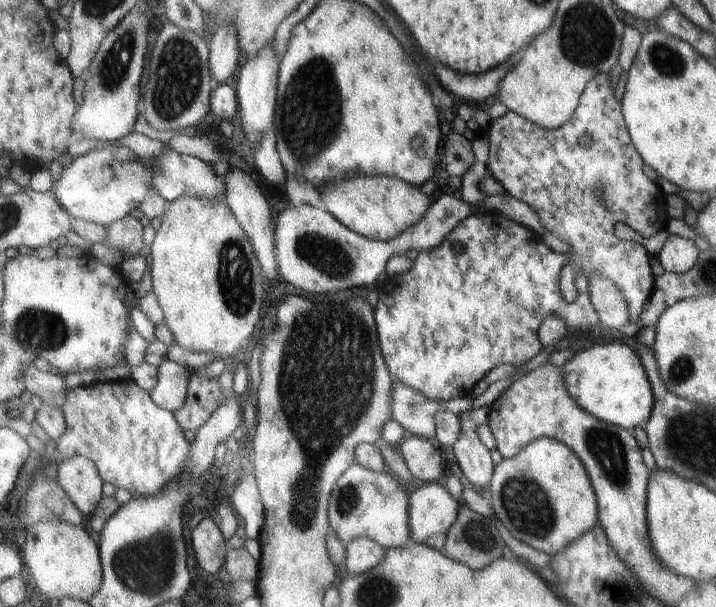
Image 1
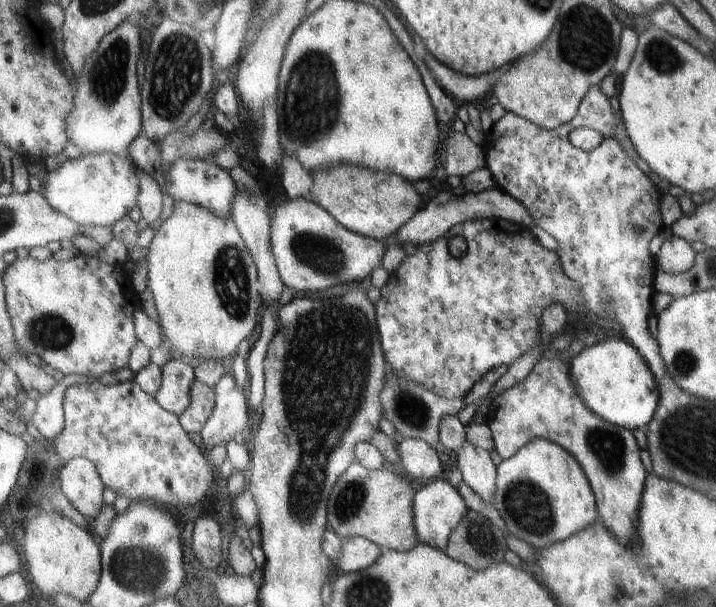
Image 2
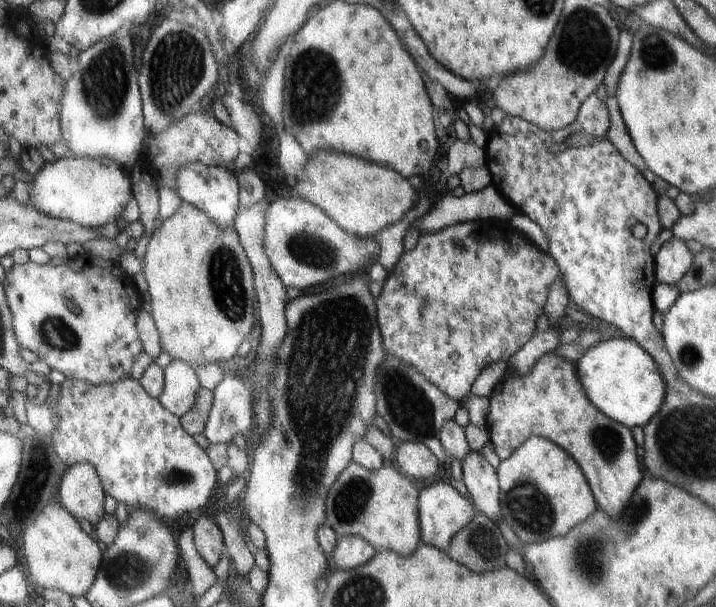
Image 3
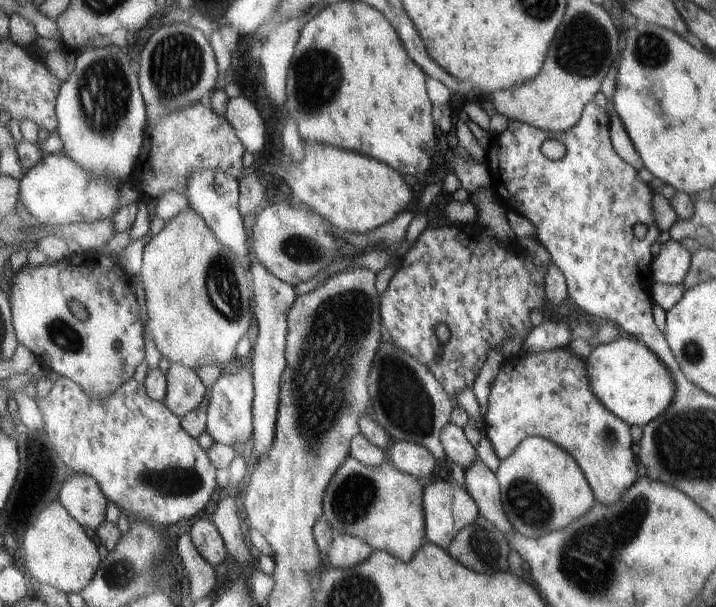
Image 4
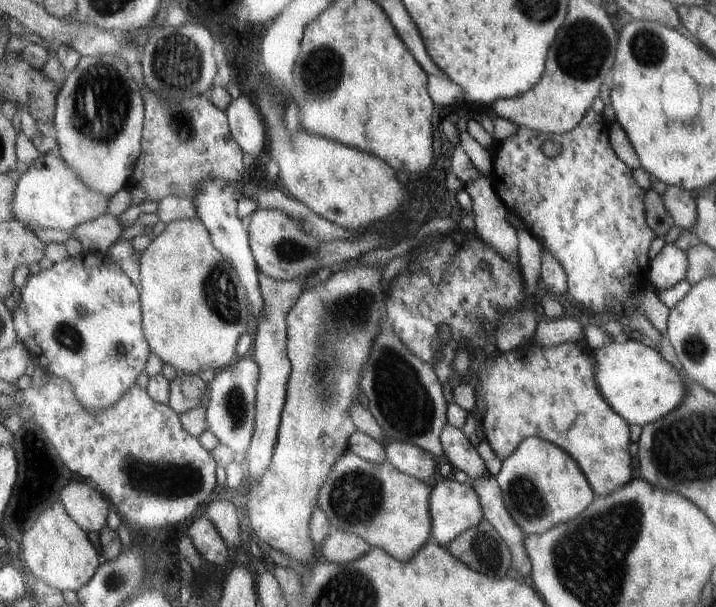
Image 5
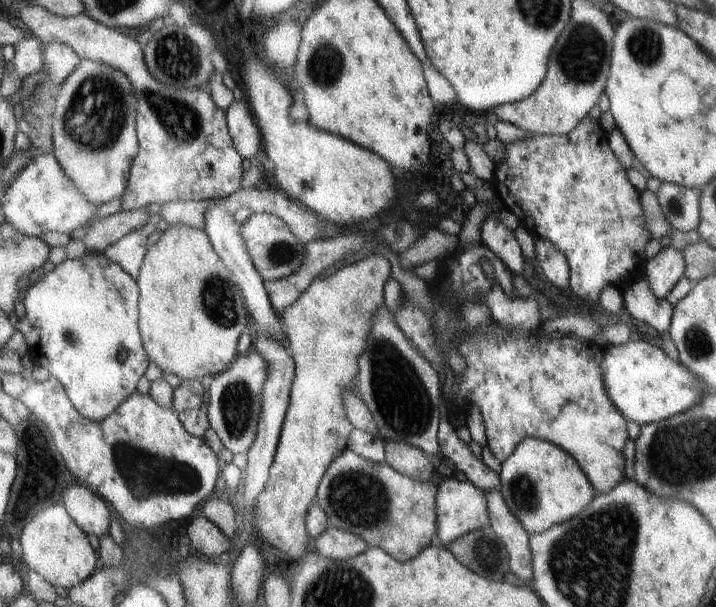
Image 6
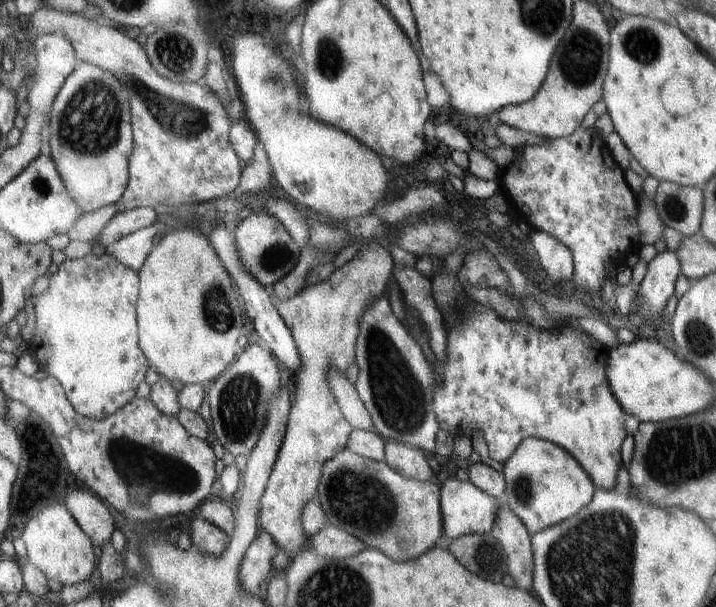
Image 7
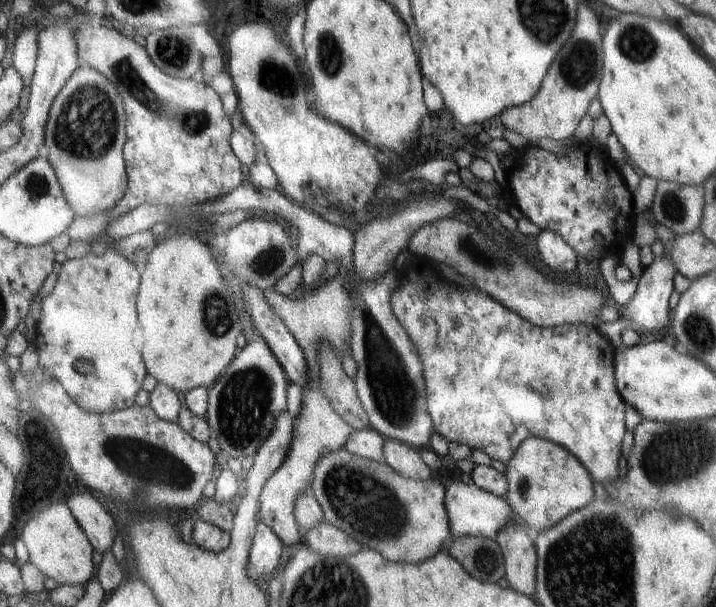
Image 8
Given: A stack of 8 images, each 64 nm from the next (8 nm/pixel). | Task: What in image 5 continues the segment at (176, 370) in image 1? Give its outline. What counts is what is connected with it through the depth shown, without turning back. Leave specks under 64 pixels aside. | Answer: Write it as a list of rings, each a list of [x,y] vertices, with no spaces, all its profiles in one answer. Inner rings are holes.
[[[179,372],[175,374],[175,380],[170,385],[168,405],[179,416],[206,404],[209,385],[199,375]]]

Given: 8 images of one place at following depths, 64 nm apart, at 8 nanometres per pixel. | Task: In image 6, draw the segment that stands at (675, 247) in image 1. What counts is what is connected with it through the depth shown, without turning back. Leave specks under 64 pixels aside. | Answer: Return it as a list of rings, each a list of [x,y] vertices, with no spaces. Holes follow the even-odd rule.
[[[663,247],[653,256],[643,262],[643,277],[651,294],[661,300],[671,292],[675,283],[684,276],[684,262],[680,251]]]

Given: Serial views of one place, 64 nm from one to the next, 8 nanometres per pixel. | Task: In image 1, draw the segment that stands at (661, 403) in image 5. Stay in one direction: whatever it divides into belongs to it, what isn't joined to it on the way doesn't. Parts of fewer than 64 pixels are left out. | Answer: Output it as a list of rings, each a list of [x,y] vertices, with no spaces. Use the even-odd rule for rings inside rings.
[[[609,342],[579,350],[563,366],[569,396],[573,396],[573,400],[577,400],[589,416],[631,431],[643,420],[648,420],[653,406],[647,373],[641,368],[641,363],[633,350],[621,342]]]

